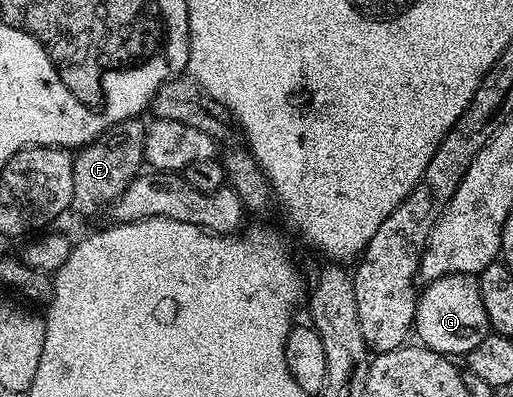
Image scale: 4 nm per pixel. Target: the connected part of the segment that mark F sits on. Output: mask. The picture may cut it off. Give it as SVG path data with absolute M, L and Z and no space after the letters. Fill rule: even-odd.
M141 117L129 118L105 130L96 141L89 142L73 155L72 200L73 213L98 214L114 205L132 180L143 173L144 146L147 123Z

